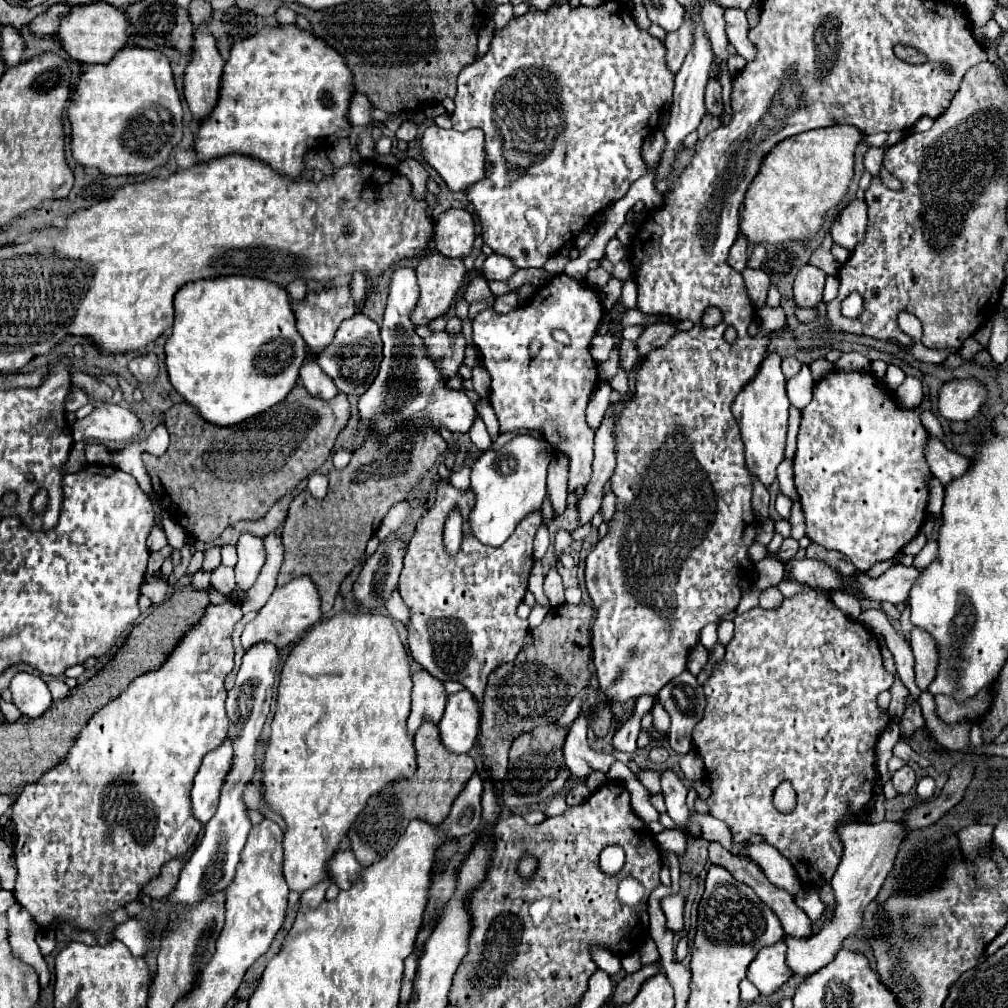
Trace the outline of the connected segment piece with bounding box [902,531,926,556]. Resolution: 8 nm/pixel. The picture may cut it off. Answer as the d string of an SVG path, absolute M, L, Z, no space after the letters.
M922 531L910 541L910 543L906 543L906 545L903 547L902 551L907 555L917 555L922 548L926 544L926 537L922 535Z

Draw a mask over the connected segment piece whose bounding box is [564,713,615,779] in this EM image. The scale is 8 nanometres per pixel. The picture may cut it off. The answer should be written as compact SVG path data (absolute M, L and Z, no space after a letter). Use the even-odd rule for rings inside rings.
M580 713L580 717L572 723L566 743L564 743L564 759L570 769L570 773L578 779L588 777L592 771L606 773L615 758L610 753L596 751L588 745L588 723L586 723L586 713Z

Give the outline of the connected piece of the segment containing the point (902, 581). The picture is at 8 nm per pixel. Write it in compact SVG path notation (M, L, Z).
M892 567L880 577L872 579L866 573L854 571L854 583L852 583L852 593L856 593L858 599L866 599L872 603L900 603L908 599L910 587L916 583L920 571L914 567Z

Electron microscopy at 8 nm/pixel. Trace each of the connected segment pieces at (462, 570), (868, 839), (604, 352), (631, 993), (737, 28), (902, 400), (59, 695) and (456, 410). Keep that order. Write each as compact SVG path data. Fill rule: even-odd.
M438 481L436 483L436 501L430 511L422 515L422 519L416 523L414 535L408 543L408 553L404 557L404 569L400 575L398 591L410 611L410 623L408 623L408 647L412 659L422 665L430 675L442 679L442 681L460 681L466 689L474 693L478 703L482 703L484 687L488 675L500 667L502 663L514 661L516 655L522 649L524 637L528 633L528 621L520 619L516 615L518 605L524 599L526 587L528 587L528 577L532 571L532 541L536 529L542 525L542 513L528 515L520 525L514 535L502 547L486 547L470 535L470 527L466 527L466 515L470 515L470 507L474 507L474 493L470 489L458 491L452 487L448 481ZM458 509L462 513L462 543L460 551L456 555L450 555L444 547L444 525L448 519L448 513Z
M882 821L876 825L850 823L850 825L842 825L838 829L838 835L842 837L842 843L844 843L844 855L832 879L832 889L836 895L836 905L830 913L832 917L828 917L822 923L822 929L810 939L792 939L788 935L784 935L782 939L788 945L788 965L792 967L794 975L800 975L800 977L808 977L818 969L826 967L838 953L842 941L862 925L864 907L870 901L874 901L886 875L890 873L898 847L904 841L906 825L900 821Z
M611 321L609 326L609 331L604 337L594 337L594 343L590 345L590 351L594 355L594 361L596 363L604 363L612 351L612 345L614 345L614 339L612 339L611 334L614 330L614 322Z
M646 965L646 967L642 967L638 973L626 975L626 977L616 985L616 989L614 989L612 997L610 997L610 1003L616 1005L616 1007L630 1003L630 1001L636 997L640 985L642 985L648 977L652 977L652 975L656 975L656 973L660 973L660 967L658 967L658 965Z
M738 7L734 9L726 9L724 11L724 21L726 21L726 35L728 41L736 47L738 55L742 55L746 61L752 61L756 57L756 49L748 39L748 21L746 21L746 13Z
M906 377L906 381L894 391L894 397L898 397L898 403L902 407L918 407L922 403L922 383L916 377Z
M50 679L48 689L54 699L64 699L64 695L68 695L68 685L62 679Z
M396 267L388 285L388 305L382 323L382 341L384 341L384 359L378 371L378 377L370 385L370 389L360 397L358 409L362 419L370 421L370 425L362 425L358 433L358 443L362 443L374 429L378 433L388 433L398 427L400 421L412 419L418 425L430 423L434 431L440 425L454 429L454 433L468 433L474 419L476 407L466 397L464 391L450 391L446 381L440 379L440 371L436 371L436 363L426 357L422 337L414 333L414 323L410 321L412 305L418 301L418 283L412 267Z

